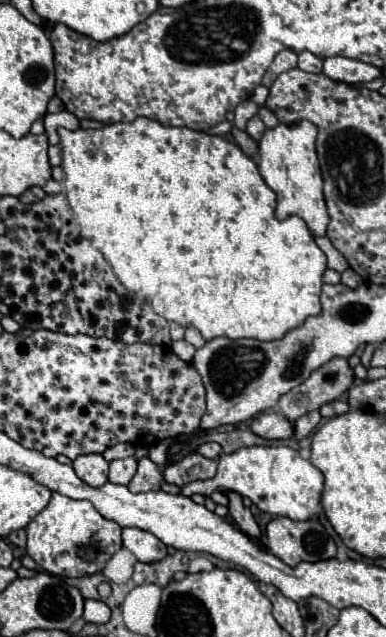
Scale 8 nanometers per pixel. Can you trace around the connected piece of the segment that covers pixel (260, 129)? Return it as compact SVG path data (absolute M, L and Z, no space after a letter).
M254 115L250 121L248 121L248 127L246 127L246 133L254 139L254 141L258 141L260 139L260 135L264 133L264 123L260 121L260 117L258 115Z

